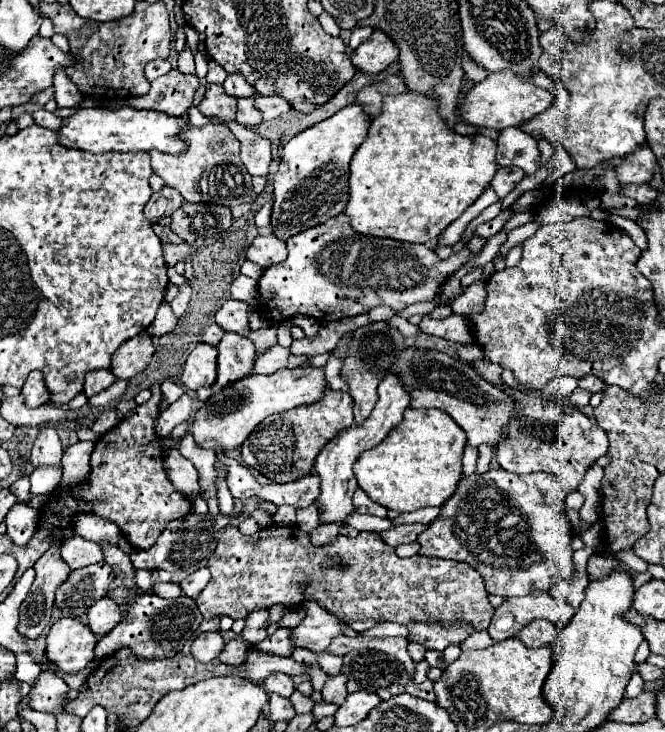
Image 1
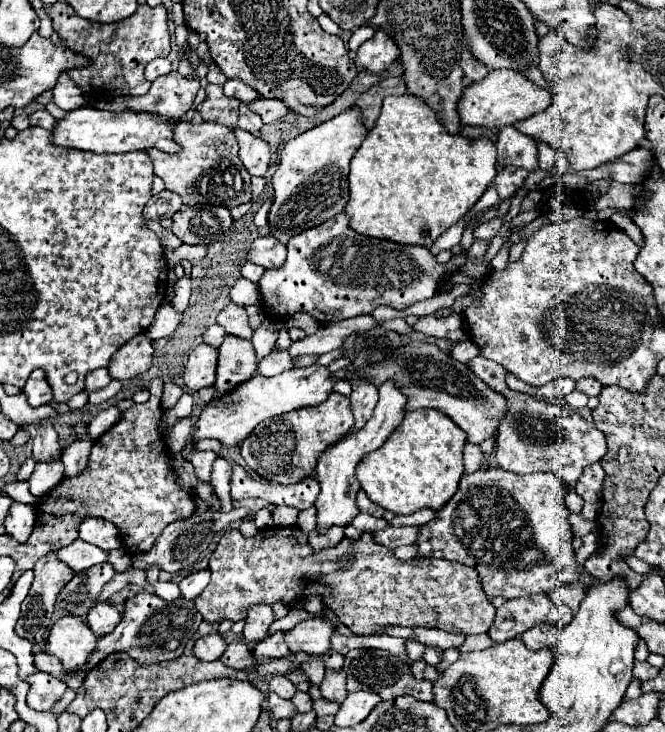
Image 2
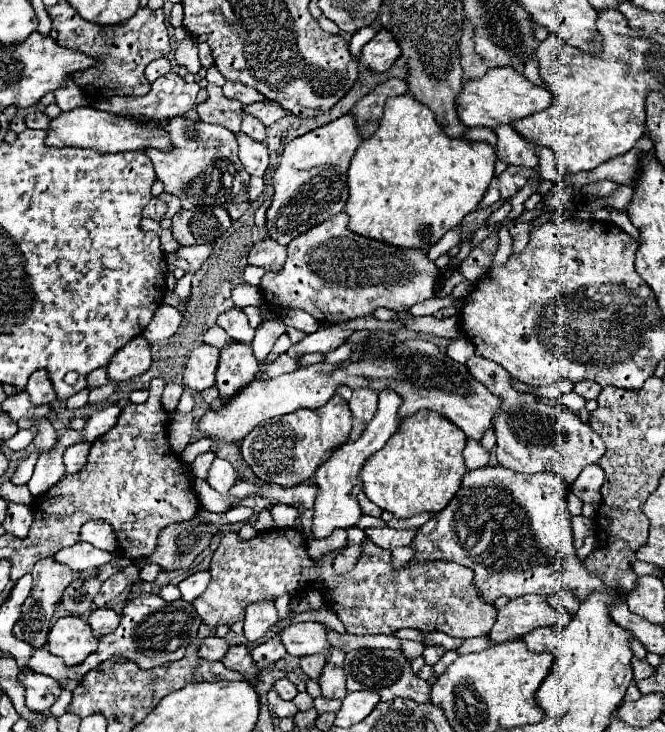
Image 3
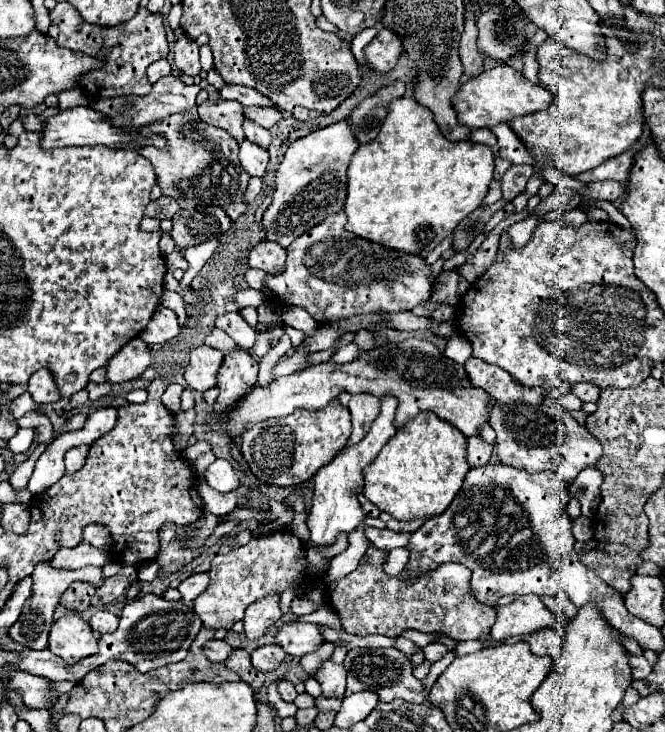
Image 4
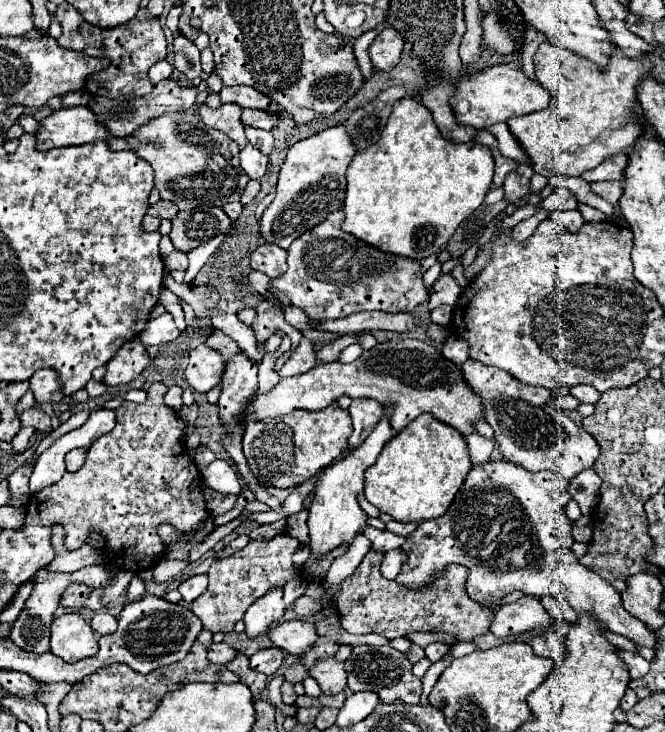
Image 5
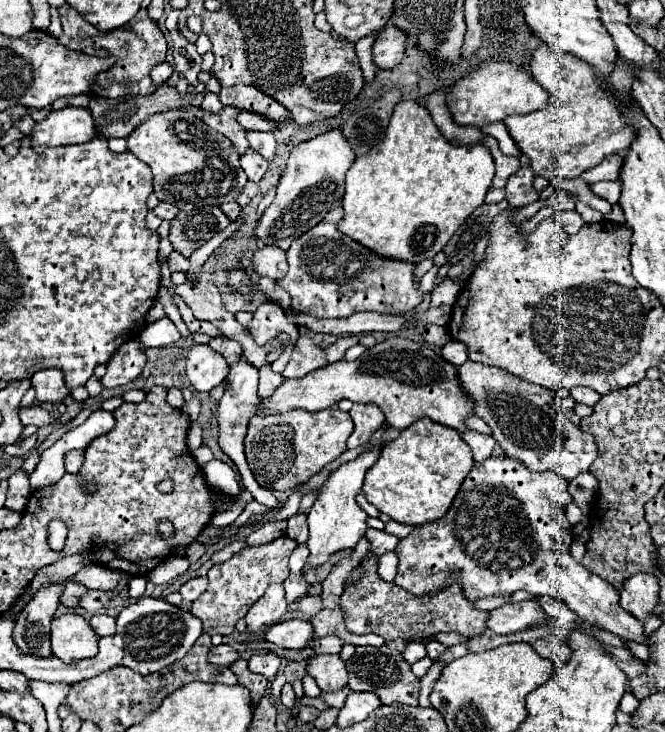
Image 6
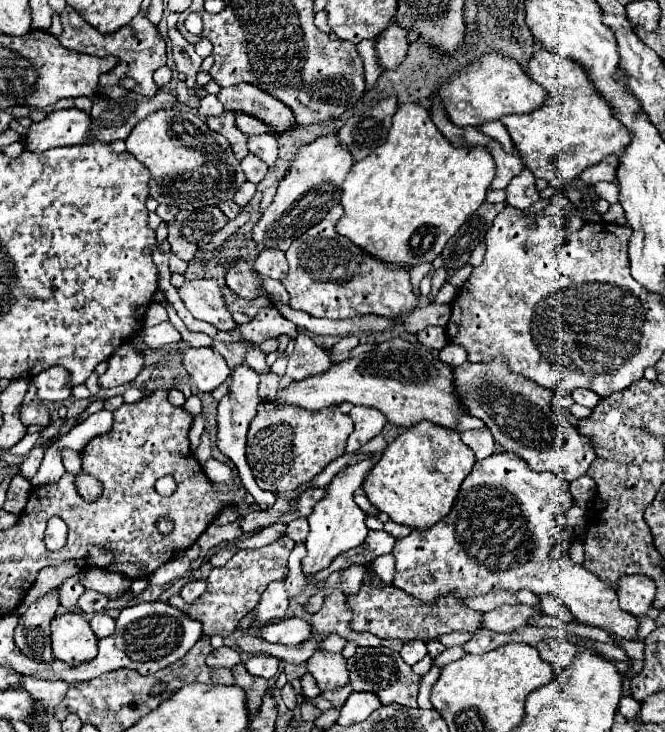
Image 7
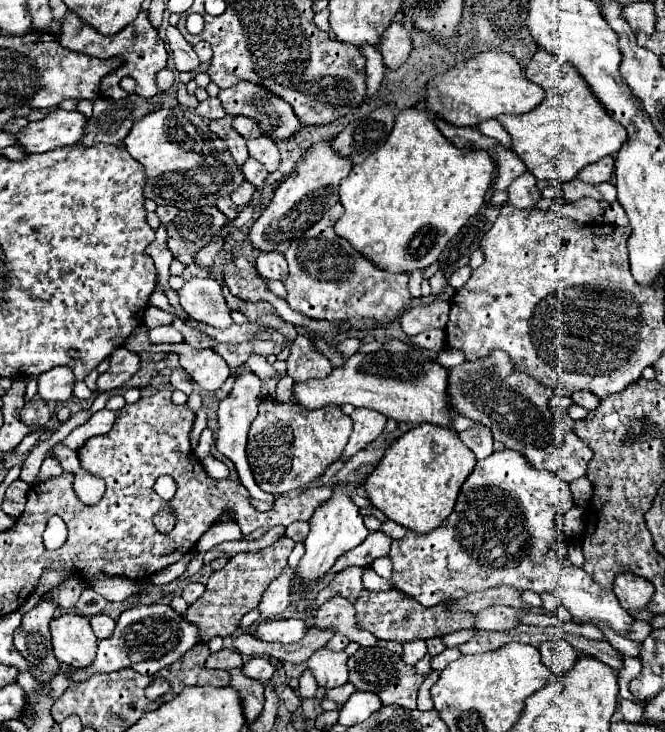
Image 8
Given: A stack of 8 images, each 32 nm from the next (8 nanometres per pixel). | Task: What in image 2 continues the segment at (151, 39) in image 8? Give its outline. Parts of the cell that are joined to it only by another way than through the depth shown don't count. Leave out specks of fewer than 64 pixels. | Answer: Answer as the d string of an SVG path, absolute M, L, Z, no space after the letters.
M70 4L44 6L46 14L52 18L54 30L64 40L72 52L80 52L92 60L90 66L70 70L68 76L76 86L92 100L106 100L114 96L142 96L148 92L150 82L144 78L144 68L150 60L170 54L170 34L166 22L164 6L150 8L148 4L138 6L136 14L114 24L96 24L80 18Z

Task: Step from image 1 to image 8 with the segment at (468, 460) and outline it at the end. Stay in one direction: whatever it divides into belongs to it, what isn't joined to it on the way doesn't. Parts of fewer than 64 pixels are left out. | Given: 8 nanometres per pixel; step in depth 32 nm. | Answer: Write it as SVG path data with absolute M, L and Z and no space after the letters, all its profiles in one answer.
M482 424L472 426L472 428L464 430L464 432L460 432L458 436L464 442L464 446L470 448L476 454L476 458L486 458L486 456L490 456L494 452L492 432Z

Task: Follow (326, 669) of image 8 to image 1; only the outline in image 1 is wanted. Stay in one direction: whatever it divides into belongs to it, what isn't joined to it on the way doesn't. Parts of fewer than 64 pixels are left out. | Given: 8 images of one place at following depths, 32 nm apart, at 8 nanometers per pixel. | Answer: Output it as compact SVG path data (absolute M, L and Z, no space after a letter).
M336 674L336 676L328 676L324 688L322 688L322 698L326 702L334 702L334 704L344 704L348 692L346 692L346 676L344 674Z

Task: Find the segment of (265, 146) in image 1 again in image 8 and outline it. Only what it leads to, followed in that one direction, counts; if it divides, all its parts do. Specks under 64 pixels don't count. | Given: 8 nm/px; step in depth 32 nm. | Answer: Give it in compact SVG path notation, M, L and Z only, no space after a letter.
M248 158L248 160L246 160L242 172L244 172L246 182L250 182L250 184L256 188L256 192L262 192L262 190L266 188L266 176L268 176L268 172L266 172L266 168L264 168L262 164L258 164L254 158Z

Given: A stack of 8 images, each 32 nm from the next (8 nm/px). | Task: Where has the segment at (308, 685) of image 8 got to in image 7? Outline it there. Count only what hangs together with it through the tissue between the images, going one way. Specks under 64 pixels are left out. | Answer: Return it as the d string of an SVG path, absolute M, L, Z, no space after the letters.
M306 672L306 674L300 678L300 682L302 682L302 696L304 696L304 698L316 698L316 696L320 694L320 688L316 686L312 674Z

